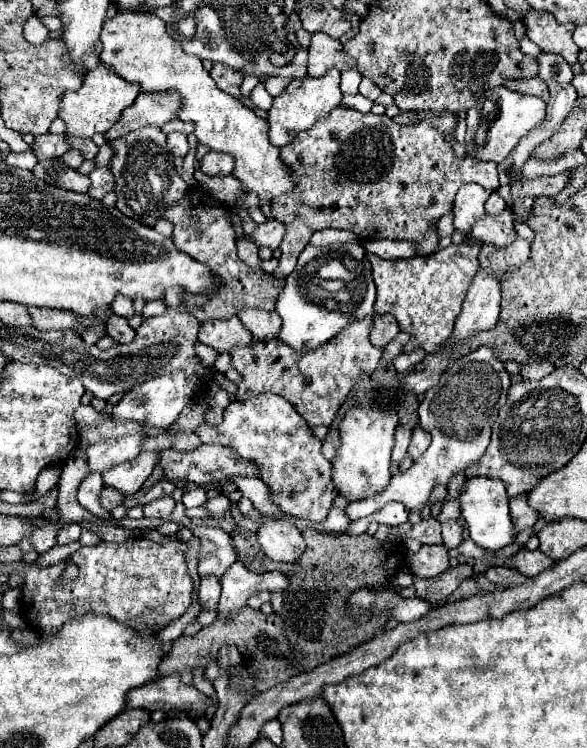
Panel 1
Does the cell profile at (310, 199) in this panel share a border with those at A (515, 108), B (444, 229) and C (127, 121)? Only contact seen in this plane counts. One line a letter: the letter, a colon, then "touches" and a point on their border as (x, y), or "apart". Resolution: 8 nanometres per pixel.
A: touches (482, 160)
B: touches (438, 219)
C: apart

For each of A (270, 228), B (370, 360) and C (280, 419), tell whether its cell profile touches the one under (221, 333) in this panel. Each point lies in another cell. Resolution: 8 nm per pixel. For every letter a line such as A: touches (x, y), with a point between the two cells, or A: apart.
A: apart
B: touches (241, 346)
C: apart

